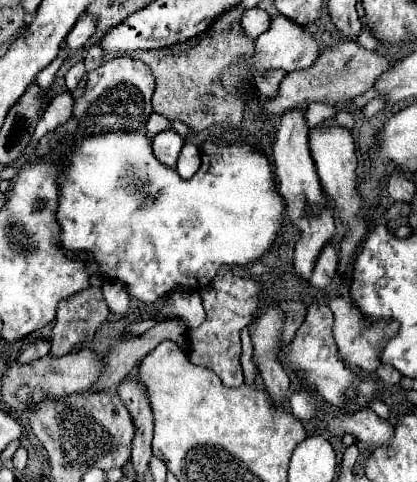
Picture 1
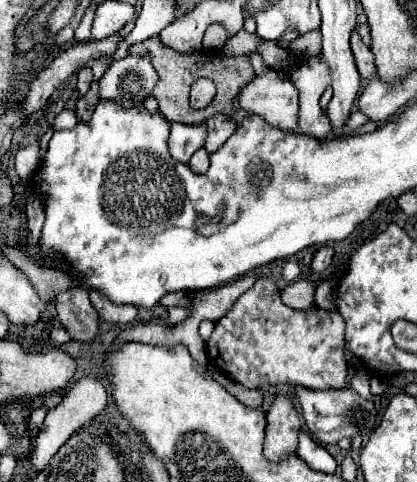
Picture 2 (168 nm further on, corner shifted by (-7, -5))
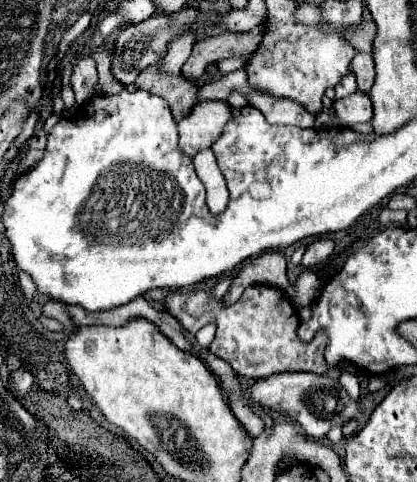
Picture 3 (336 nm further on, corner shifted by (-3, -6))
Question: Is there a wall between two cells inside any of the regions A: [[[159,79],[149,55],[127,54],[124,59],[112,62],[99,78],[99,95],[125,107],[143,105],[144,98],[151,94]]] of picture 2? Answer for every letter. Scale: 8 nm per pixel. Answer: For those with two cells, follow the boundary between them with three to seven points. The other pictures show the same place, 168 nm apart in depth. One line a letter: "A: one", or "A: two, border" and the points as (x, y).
A: one

